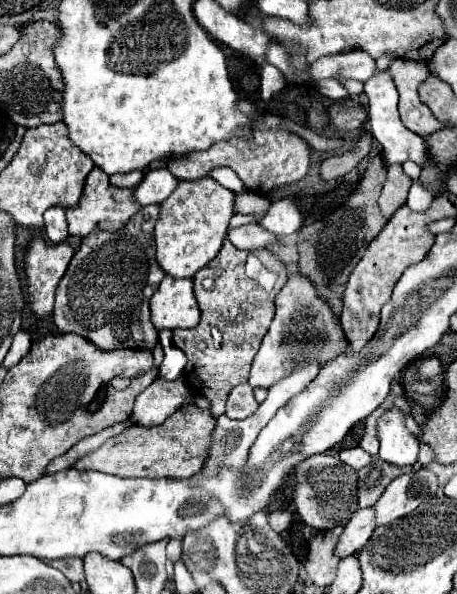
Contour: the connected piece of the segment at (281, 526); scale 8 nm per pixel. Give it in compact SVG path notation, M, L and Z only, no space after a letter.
M291 509L271 513L271 515L269 515L269 527L271 527L273 531L277 531L277 533L283 533L283 531L289 527L289 523L291 523L291 513L293 513Z

